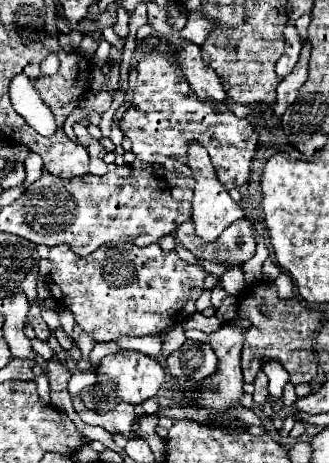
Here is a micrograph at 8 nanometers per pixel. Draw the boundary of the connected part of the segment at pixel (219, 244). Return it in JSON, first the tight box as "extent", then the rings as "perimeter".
{"extent":[175,219,255,267],"perimeter":[[[239,219],[237,223],[229,225],[213,243],[205,243],[201,237],[197,237],[193,231],[193,223],[185,221],[175,229],[175,239],[197,259],[207,259],[213,263],[229,261],[233,267],[243,265],[255,253],[253,223],[249,219]]]}

